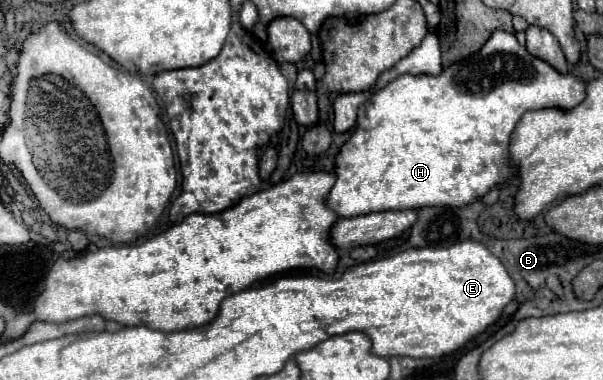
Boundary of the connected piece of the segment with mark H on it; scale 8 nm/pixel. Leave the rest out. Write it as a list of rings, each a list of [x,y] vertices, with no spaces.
[[[494,31],[492,33],[492,37],[486,41],[486,45],[478,51],[478,53],[474,53],[474,55],[470,55],[470,57],[466,57],[466,59],[462,59],[462,61],[458,61],[458,63],[454,63],[454,65],[450,65],[450,67],[446,67],[446,69],[442,69],[442,73],[440,75],[400,75],[398,79],[394,79],[392,83],[388,83],[384,89],[380,89],[380,91],[376,91],[372,97],[370,97],[370,101],[368,101],[368,105],[366,103],[362,103],[360,105],[360,109],[358,109],[358,121],[356,121],[356,127],[354,127],[354,133],[350,135],[350,139],[340,147],[340,151],[338,151],[338,155],[336,155],[336,167],[334,167],[334,173],[336,173],[336,183],[334,183],[334,187],[330,189],[330,193],[328,193],[328,199],[326,199],[326,205],[334,211],[334,213],[338,213],[340,217],[358,217],[358,215],[368,215],[368,213],[378,213],[378,211],[406,211],[406,209],[420,209],[420,207],[466,207],[466,205],[470,205],[470,203],[474,203],[476,199],[480,199],[480,197],[484,197],[494,185],[500,185],[502,181],[506,181],[508,177],[512,177],[516,171],[508,165],[508,143],[510,143],[510,135],[512,135],[512,131],[514,131],[514,127],[516,127],[516,123],[518,123],[518,119],[526,113],[526,111],[530,111],[530,109],[546,109],[546,107],[562,107],[562,109],[572,109],[572,107],[576,107],[580,101],[584,99],[584,83],[578,79],[578,77],[574,77],[574,75],[562,75],[562,73],[558,73],[556,69],[552,69],[548,63],[544,63],[542,59],[538,59],[538,57],[532,57],[520,43],[518,43],[518,39],[516,39],[516,33],[508,33],[508,31]]]

